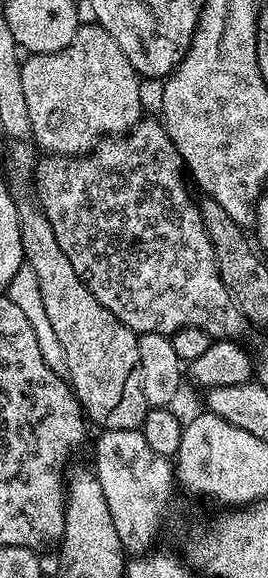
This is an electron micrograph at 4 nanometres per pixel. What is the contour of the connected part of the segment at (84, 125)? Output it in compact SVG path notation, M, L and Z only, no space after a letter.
M98 24L80 25L77 36L73 36L73 42L61 48L61 52L53 52L52 54L32 54L23 62L21 68L21 88L25 91L25 105L29 108L29 124L31 125L31 138L34 145L40 151L46 152L51 156L82 156L95 149L100 142L104 141L105 136L118 136L126 134L128 130L132 130L144 117L143 114L143 94L139 91L139 82L141 76L133 68L133 64L129 64L129 60L125 60L125 52L121 52L121 48L117 44L117 40L113 40L113 36L109 36L109 32L105 32L105 28Z

